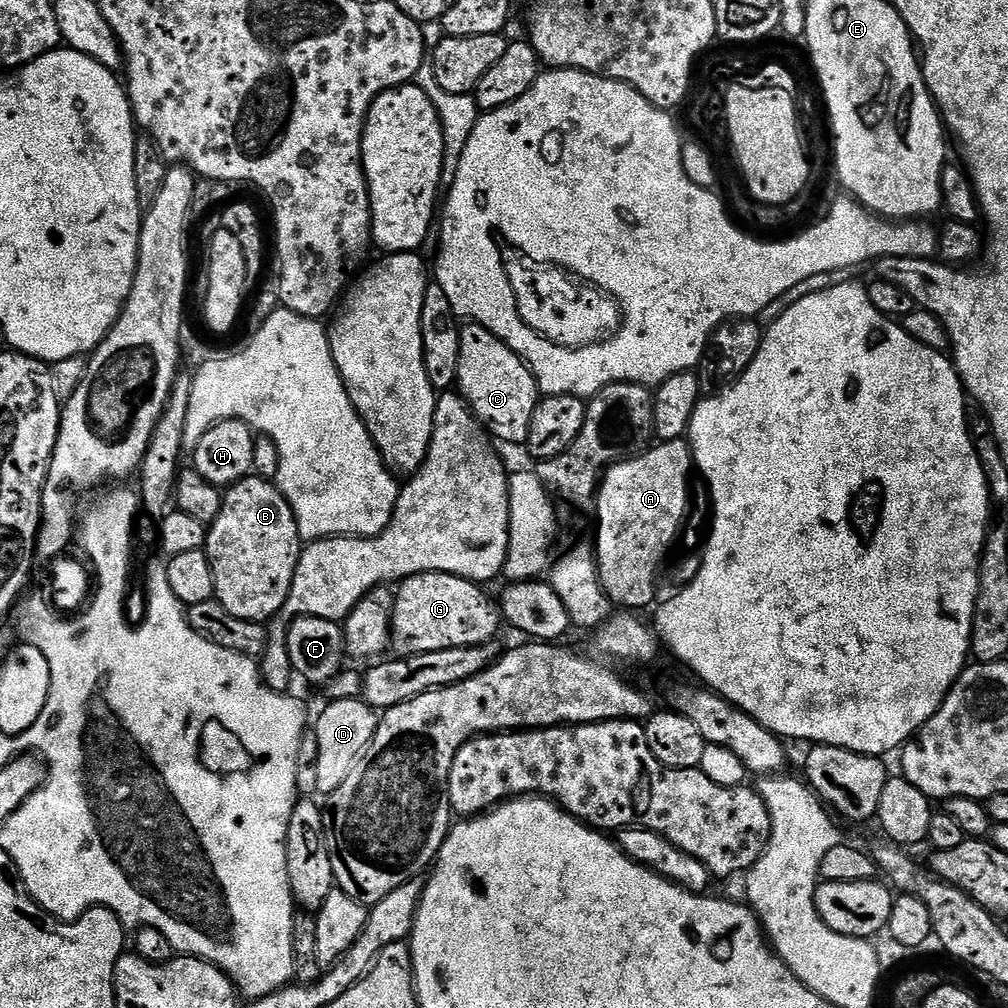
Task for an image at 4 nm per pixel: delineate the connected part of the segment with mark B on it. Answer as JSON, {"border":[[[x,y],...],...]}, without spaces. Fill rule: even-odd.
{"border":[[[249,474],[237,484],[231,485],[223,493],[223,497],[222,510],[215,522],[208,528],[206,545],[206,551],[214,570],[215,599],[219,600],[222,606],[226,606],[226,610],[230,610],[234,618],[271,621],[283,613],[292,583],[296,581],[296,567],[302,551],[302,537],[296,515],[290,502],[273,481],[263,480],[255,474]]]}

